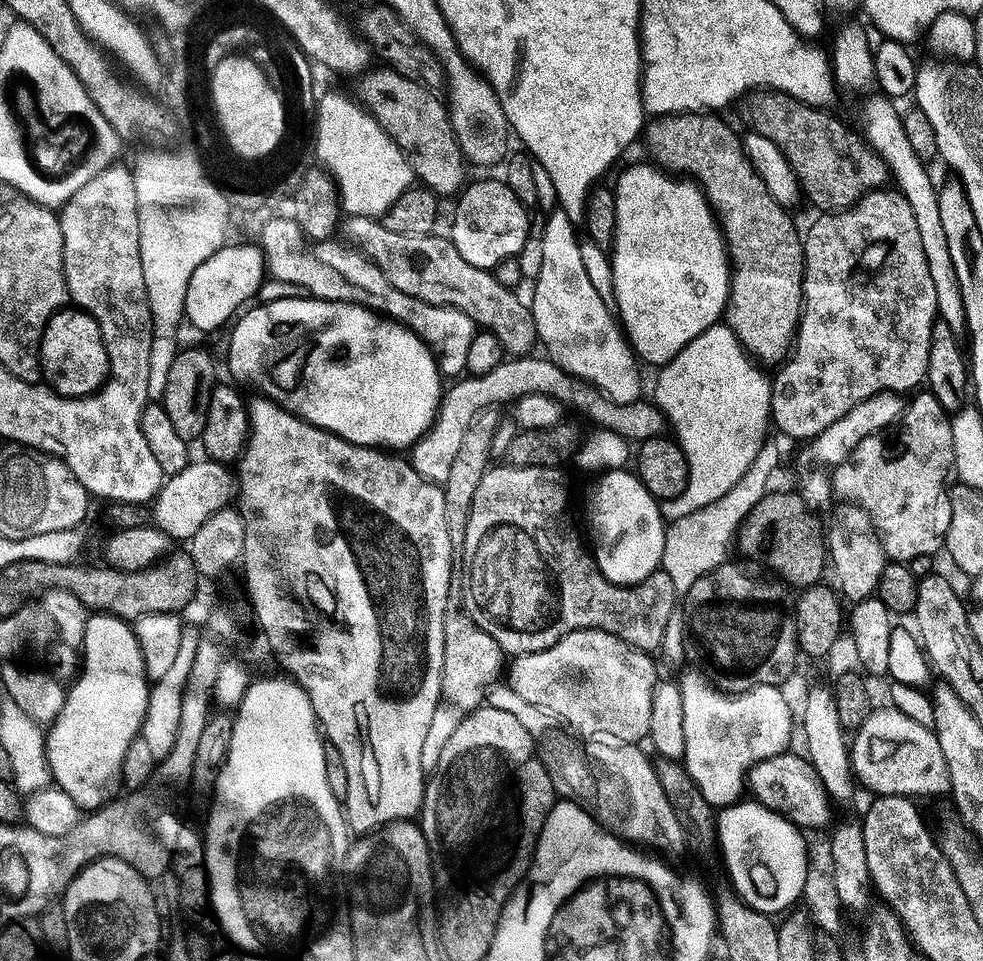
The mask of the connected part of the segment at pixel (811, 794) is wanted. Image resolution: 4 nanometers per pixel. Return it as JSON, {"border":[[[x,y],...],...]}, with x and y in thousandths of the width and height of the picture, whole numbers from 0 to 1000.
{"border":[[[801,783],[781,790],[762,803],[761,818],[770,835],[797,848],[812,862],[822,865],[840,861],[846,853],[848,840],[845,829],[826,794],[817,786]]]}

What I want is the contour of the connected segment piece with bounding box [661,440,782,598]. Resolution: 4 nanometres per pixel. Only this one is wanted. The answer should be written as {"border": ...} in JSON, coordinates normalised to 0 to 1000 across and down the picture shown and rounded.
{"border":[[[781,458],[761,491],[757,493],[757,497],[737,518],[679,548],[672,592],[686,608],[689,621],[700,620],[708,606],[740,586],[741,576],[744,570],[747,570],[752,553],[761,541],[761,537],[766,533],[767,528],[775,522],[775,518],[782,515],[783,502],[795,479],[795,466],[787,461],[787,458]]]}

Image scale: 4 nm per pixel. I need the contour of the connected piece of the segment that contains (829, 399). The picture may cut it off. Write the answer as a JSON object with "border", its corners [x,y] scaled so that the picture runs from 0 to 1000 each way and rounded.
{"border":[[[887,200],[867,216],[830,227],[822,246],[820,241],[817,247],[818,323],[808,369],[792,380],[793,388],[784,396],[784,440],[788,448],[813,460],[830,458],[848,439],[857,439],[865,427],[898,408],[931,409],[944,389],[948,349],[956,328],[954,302],[950,302],[934,227],[919,200]]]}

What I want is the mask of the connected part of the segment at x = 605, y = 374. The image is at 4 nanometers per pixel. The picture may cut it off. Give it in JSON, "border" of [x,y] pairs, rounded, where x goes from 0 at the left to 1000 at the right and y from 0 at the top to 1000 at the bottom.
{"border":[[[566,219],[554,231],[554,250],[552,251],[552,276],[550,287],[543,293],[545,305],[539,311],[541,330],[545,336],[545,349],[551,362],[554,362],[556,374],[563,375],[573,387],[585,391],[587,395],[610,405],[626,420],[650,420],[655,408],[651,396],[649,371],[639,357],[624,322],[612,314],[611,307],[604,302],[600,288],[596,285],[595,274],[590,261],[591,247],[586,247],[588,237],[571,219]]]}

